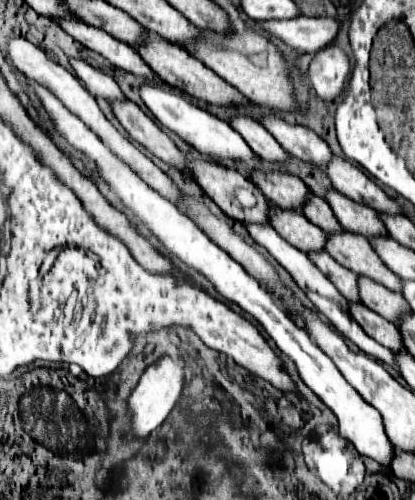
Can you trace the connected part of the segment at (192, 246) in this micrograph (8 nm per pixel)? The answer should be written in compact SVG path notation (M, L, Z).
M26 78L26 82L32 88L32 92L36 94L36 98L40 100L40 104L44 106L44 112L46 112L50 124L54 126L54 130L74 150L82 152L88 160L92 160L96 164L98 178L114 192L116 200L122 204L124 212L130 212L140 222L144 222L146 228L150 230L150 234L162 244L162 248L172 258L178 258L182 264L186 264L188 268L202 274L216 288L216 292L220 296L224 296L228 302L238 304L246 314L250 314L266 330L266 334L272 338L272 342L282 352L282 356L286 356L288 360L294 362L302 382L336 414L336 418L340 422L340 434L346 440L350 440L360 454L370 456L388 468L390 458L392 458L390 456L392 444L384 434L380 414L370 404L366 404L360 398L360 394L344 380L344 376L334 366L334 362L314 344L314 340L306 334L306 330L296 326L286 316L286 312L278 306L278 302L270 294L266 294L266 290L254 278L250 278L236 260L232 260L224 250L220 250L186 214L182 214L170 200L162 198L156 190L150 190L150 186L146 186L146 182L142 182L142 178L138 178L138 174L134 174L134 170L130 170L130 166L126 166L126 162L122 162L122 158L114 156L112 150L108 150L108 146L104 146L104 142L94 132L90 132L82 120L76 118L76 114L70 114L70 110L66 110L66 106L62 106L62 102L58 102L58 98L50 90L46 90L44 86L40 86L38 82L34 82L30 78Z

